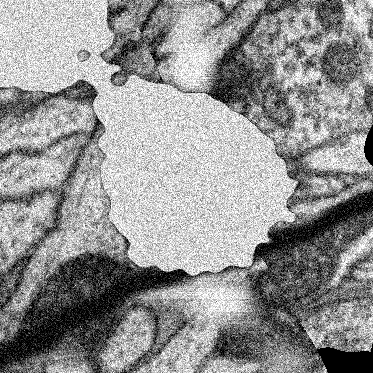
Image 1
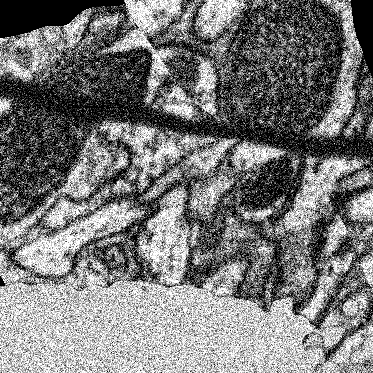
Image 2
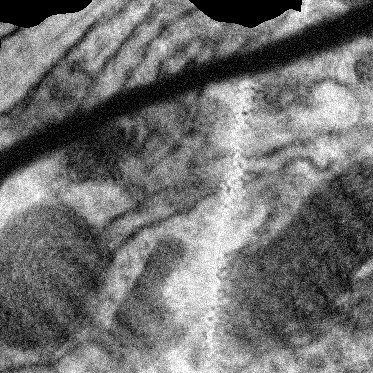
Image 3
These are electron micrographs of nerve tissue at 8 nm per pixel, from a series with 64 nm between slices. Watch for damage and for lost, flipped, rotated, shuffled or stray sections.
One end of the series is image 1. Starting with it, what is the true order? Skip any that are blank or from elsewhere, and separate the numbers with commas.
1, 2, 3

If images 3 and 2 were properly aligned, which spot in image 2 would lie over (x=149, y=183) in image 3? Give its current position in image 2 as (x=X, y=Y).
(x=225, y=170)

